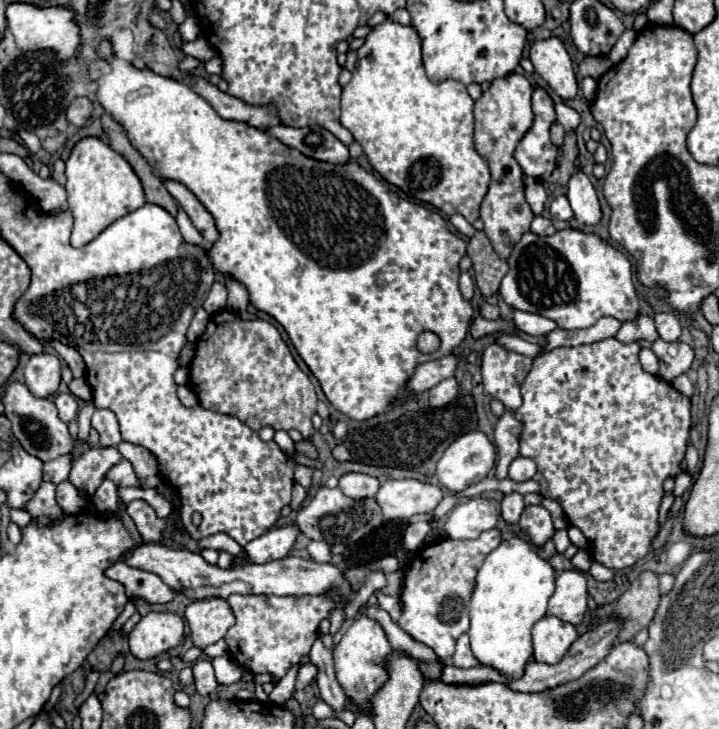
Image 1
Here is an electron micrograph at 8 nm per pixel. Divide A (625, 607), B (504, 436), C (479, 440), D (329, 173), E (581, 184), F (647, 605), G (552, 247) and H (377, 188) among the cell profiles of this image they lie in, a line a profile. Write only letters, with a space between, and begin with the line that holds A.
A F
B
C
D H
E
G

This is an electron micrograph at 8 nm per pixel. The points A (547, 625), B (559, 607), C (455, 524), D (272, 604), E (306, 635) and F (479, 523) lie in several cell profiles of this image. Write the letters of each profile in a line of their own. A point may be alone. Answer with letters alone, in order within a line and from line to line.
A
B
C F
D E

